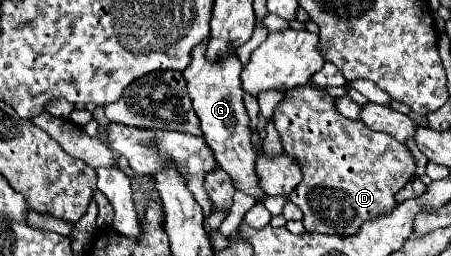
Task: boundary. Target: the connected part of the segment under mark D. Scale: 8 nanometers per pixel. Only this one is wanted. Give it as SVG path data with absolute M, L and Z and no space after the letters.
M313 85L289 89L273 121L283 149L299 161L303 171L303 181L293 189L289 201L303 211L303 225L309 233L355 235L367 219L393 211L395 193L417 177L417 161L403 143L343 117L325 89Z

